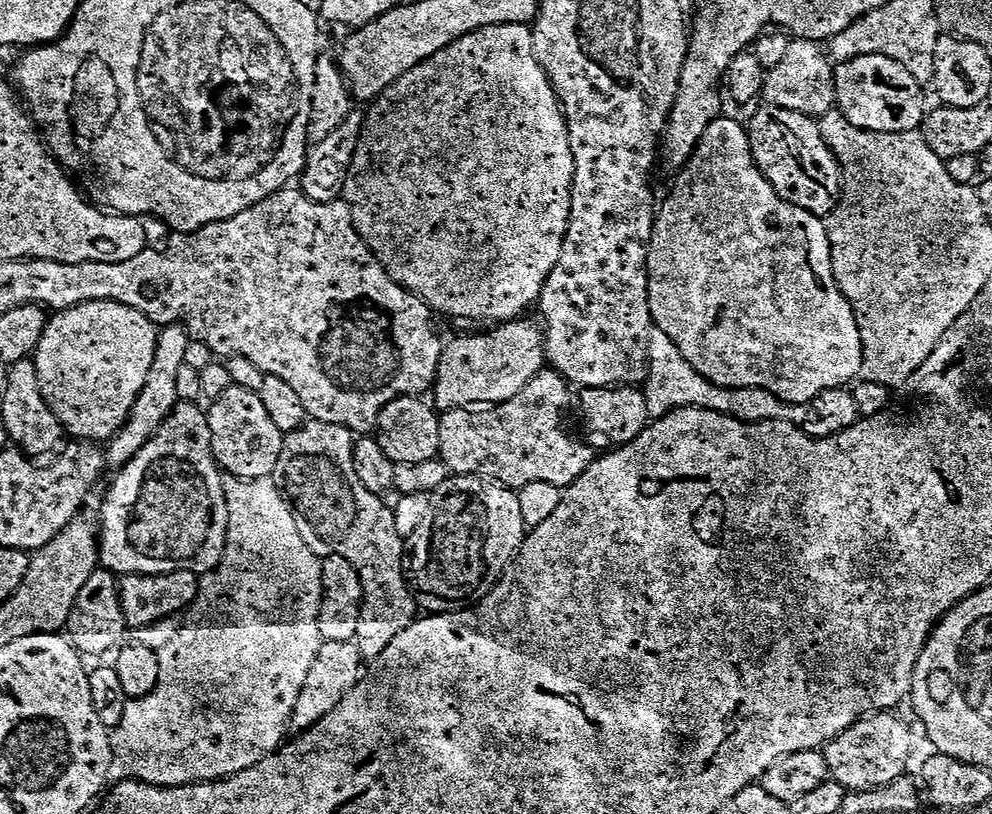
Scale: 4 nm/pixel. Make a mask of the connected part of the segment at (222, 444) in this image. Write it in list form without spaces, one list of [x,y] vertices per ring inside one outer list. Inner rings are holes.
[[[235,386],[226,390],[226,394],[211,405],[208,425],[212,435],[212,454],[217,465],[227,475],[228,472],[232,475],[229,477],[240,482],[255,482],[271,477],[274,466],[278,466],[278,454],[282,454],[285,433],[274,426],[259,394]]]

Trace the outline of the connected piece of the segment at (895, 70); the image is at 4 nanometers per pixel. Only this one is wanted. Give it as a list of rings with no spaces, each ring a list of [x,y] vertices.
[[[859,56],[844,64],[836,64],[836,108],[851,122],[867,132],[915,132],[924,122],[925,89],[914,82],[914,74],[906,66],[898,66],[885,56]]]

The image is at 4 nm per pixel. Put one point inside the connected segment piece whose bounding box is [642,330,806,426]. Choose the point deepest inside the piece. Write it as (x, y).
(672, 383)

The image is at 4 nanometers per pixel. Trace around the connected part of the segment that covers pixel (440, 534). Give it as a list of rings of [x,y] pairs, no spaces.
[[[449,475],[438,490],[429,492],[426,514],[414,534],[406,537],[404,577],[412,597],[425,613],[460,612],[485,600],[524,547],[526,529],[516,492],[478,476]]]

